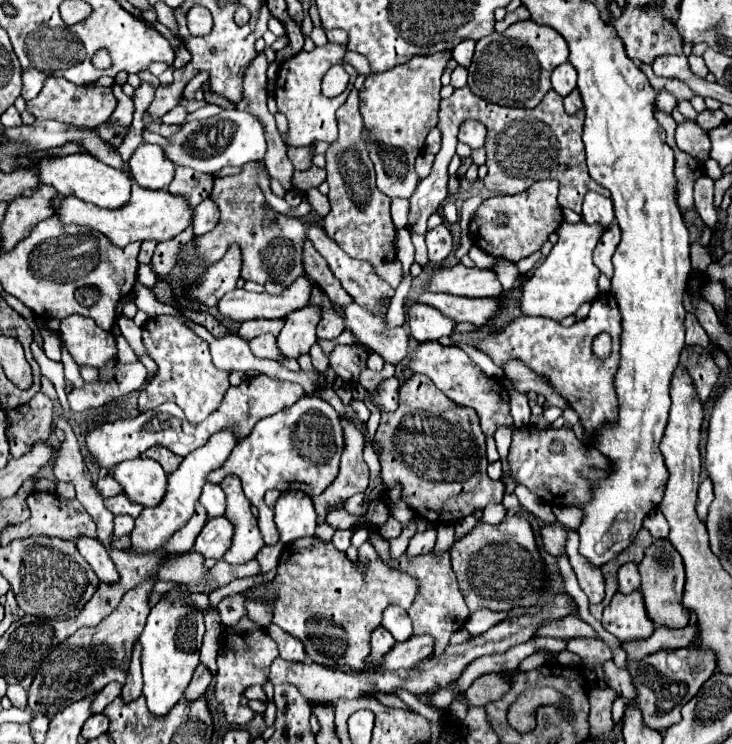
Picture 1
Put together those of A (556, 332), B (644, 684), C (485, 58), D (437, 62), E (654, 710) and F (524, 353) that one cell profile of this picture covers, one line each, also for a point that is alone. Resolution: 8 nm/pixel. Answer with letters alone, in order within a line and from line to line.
A F
B E
C
D

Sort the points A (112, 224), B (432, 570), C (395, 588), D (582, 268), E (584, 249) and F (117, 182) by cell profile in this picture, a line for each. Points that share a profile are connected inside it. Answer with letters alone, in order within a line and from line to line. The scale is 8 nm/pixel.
A
B
C
D E
F

